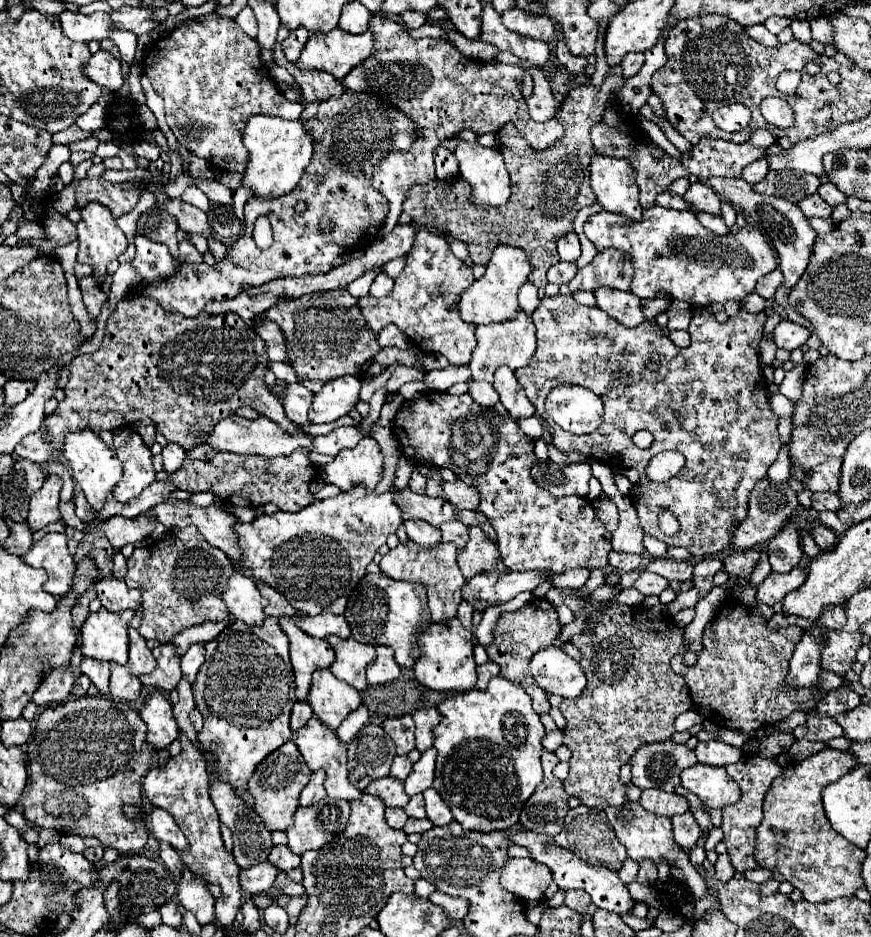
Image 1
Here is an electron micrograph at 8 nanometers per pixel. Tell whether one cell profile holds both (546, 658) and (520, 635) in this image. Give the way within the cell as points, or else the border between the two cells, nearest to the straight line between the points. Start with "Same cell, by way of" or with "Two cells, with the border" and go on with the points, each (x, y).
Two cells, with the border (548, 695), (537, 685), (533, 676), (529, 673), (529, 663), (533, 655), (538, 653), (538, 650), (546, 649), (546, 646), (553, 644)

